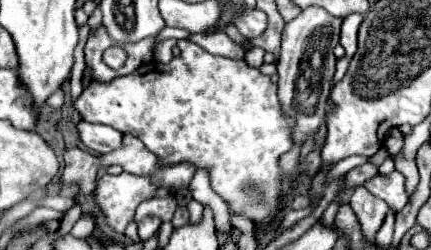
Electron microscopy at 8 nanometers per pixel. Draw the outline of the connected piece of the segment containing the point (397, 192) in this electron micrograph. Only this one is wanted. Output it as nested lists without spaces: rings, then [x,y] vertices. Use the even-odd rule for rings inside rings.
[[[397,170],[391,172],[389,176],[377,174],[369,182],[365,182],[365,186],[373,196],[385,200],[395,214],[408,203],[409,196],[405,190],[405,176]]]

